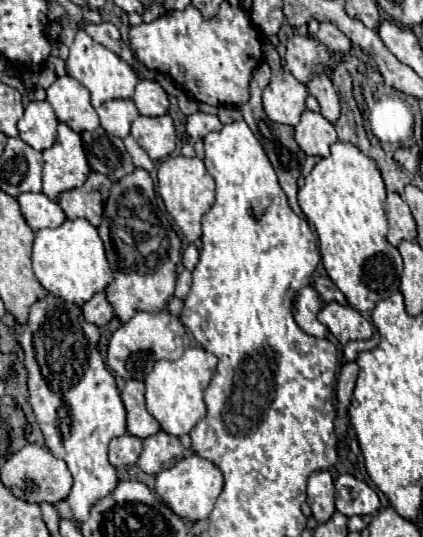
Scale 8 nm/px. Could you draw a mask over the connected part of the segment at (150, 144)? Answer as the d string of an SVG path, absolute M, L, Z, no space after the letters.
M169 115L139 117L131 125L131 135L147 151L151 161L165 159L175 149L175 127Z

